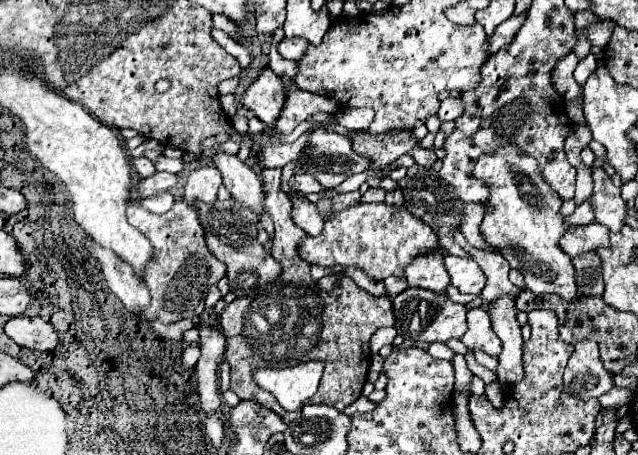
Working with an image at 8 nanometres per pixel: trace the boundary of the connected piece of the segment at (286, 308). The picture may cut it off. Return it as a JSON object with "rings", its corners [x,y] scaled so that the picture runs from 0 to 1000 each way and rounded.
{"rings":[[[412,371],[409,380],[415,407],[415,464],[431,490],[431,525],[425,560],[444,582],[440,613],[422,622],[409,648],[400,653],[371,653],[353,675],[343,701],[346,732],[356,745],[353,789],[362,802],[362,859],[381,877],[403,877],[418,899],[431,903],[447,930],[459,930],[469,905],[447,903],[437,886],[428,886],[428,873],[412,873],[415,859],[397,842],[397,811],[412,798],[478,798],[484,789],[500,789],[509,802],[500,864],[491,873],[491,886],[509,886],[538,903],[556,877],[566,873],[569,842],[575,837],[578,815],[578,745],[597,719],[616,714],[616,675],[610,653],[588,653],[572,635],[560,631],[553,613],[534,609],[528,631],[519,644],[500,640],[487,600],[484,578],[469,565],[469,534],[481,512],[466,499],[456,481],[456,442],[440,420],[440,371]]]}

